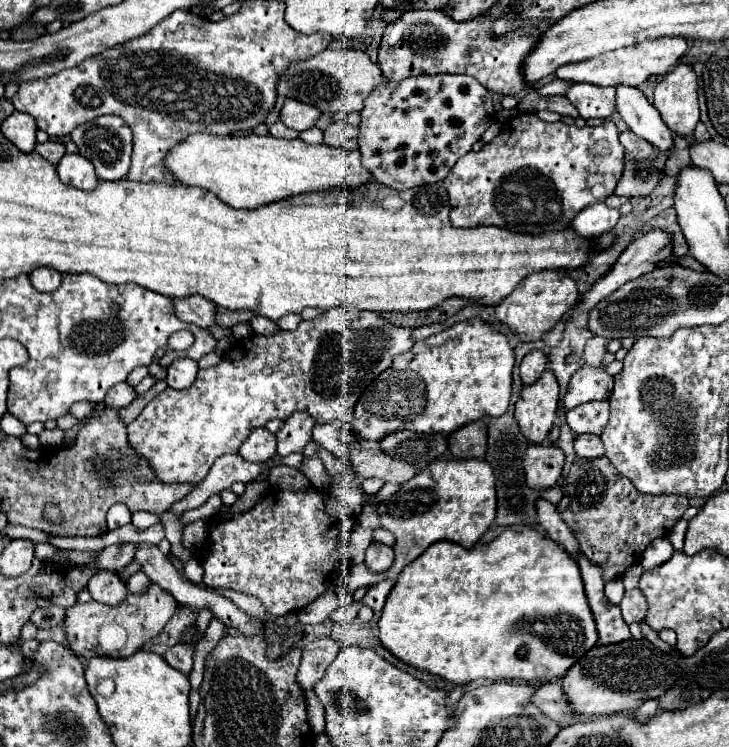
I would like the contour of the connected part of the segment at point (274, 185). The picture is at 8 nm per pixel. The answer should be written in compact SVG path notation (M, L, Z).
M192 135L172 149L166 161L174 177L184 185L212 191L220 201L236 209L256 209L294 195L322 193L340 185L360 191L372 175L360 163L360 151L332 149L328 145L308 145L302 139L276 139L272 135Z

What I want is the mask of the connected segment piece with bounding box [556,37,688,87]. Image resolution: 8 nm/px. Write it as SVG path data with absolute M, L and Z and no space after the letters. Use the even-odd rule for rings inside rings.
M662 37L662 39L652 39L652 41L644 41L640 45L630 45L630 47L622 47L622 49L614 49L608 51L600 57L592 57L580 63L566 63L556 71L558 79L568 79L574 83L592 83L592 85L630 85L630 87L638 87L642 85L650 75L666 75L670 69L674 69L682 55L686 55L688 43L684 39L674 39L674 37Z

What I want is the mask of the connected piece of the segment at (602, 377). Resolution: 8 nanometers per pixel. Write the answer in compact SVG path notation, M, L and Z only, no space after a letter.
M584 365L572 375L568 389L562 397L562 403L564 403L564 409L570 411L586 401L608 399L610 393L612 393L612 377L604 371L604 365L598 365L598 367Z

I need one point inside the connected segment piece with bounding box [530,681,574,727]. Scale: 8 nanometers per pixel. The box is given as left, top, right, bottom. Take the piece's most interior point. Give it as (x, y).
(548, 697)

